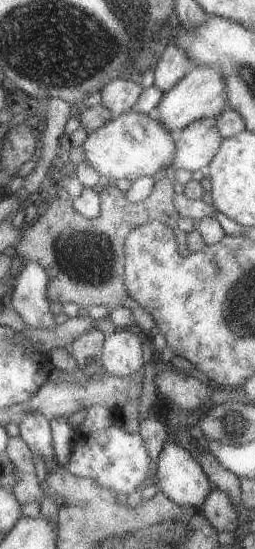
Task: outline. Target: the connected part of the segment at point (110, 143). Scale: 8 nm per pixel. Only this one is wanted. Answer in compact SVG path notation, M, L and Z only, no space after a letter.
M131 109L95 131L87 133L81 147L81 163L89 165L103 183L115 183L117 179L129 179L131 183L139 177L155 177L159 169L165 169L175 155L175 135L165 131L161 123L149 115L133 113Z

